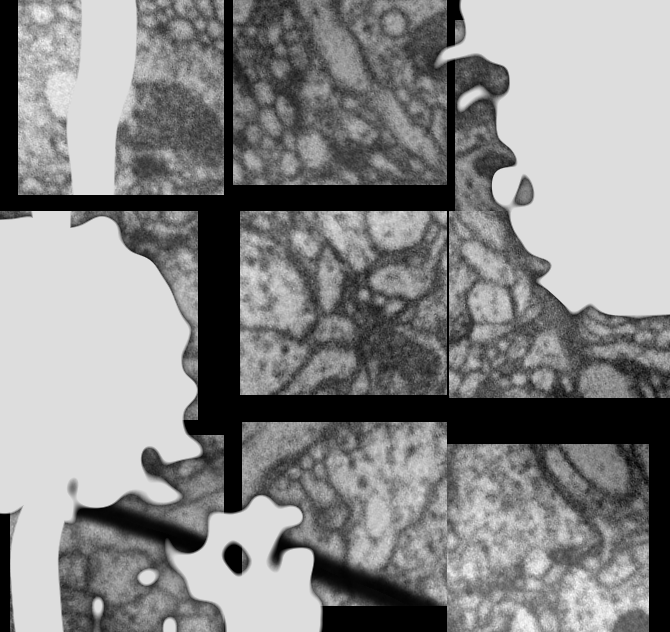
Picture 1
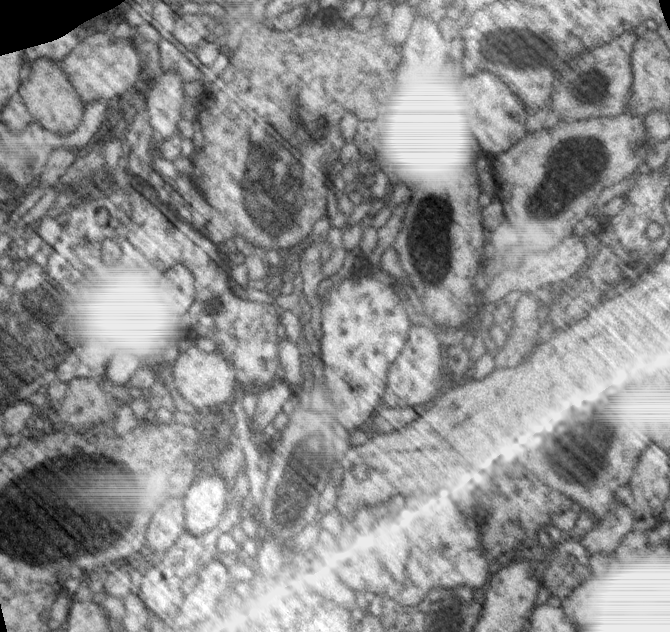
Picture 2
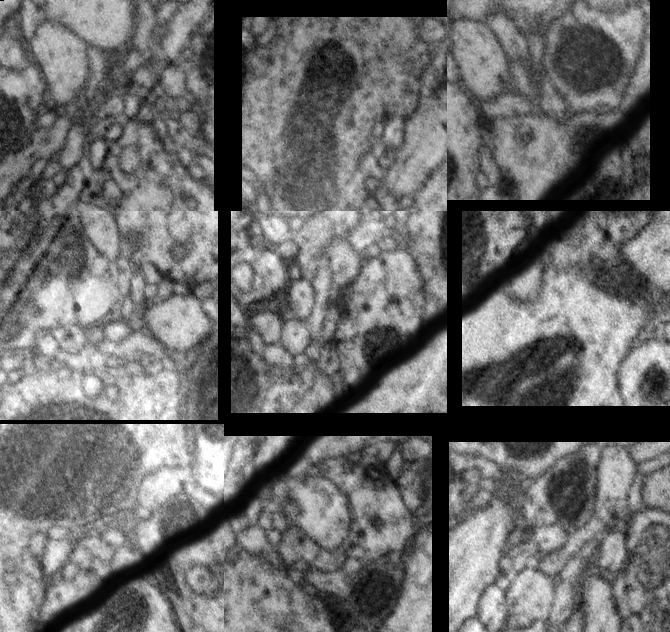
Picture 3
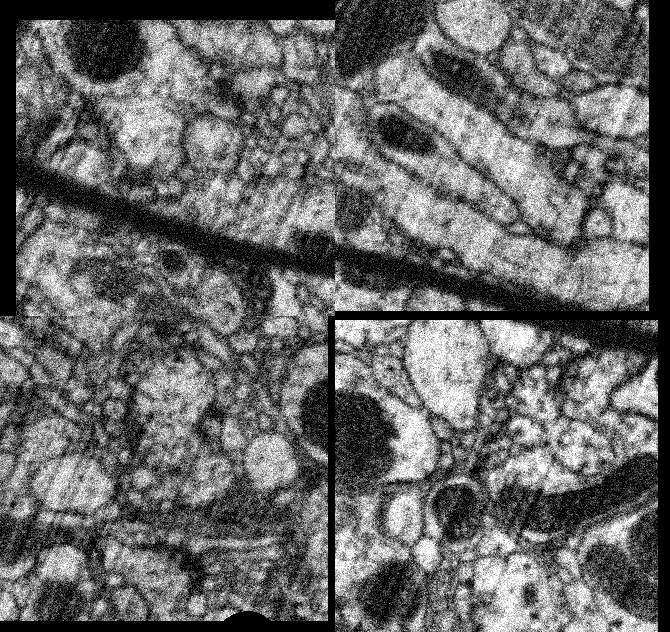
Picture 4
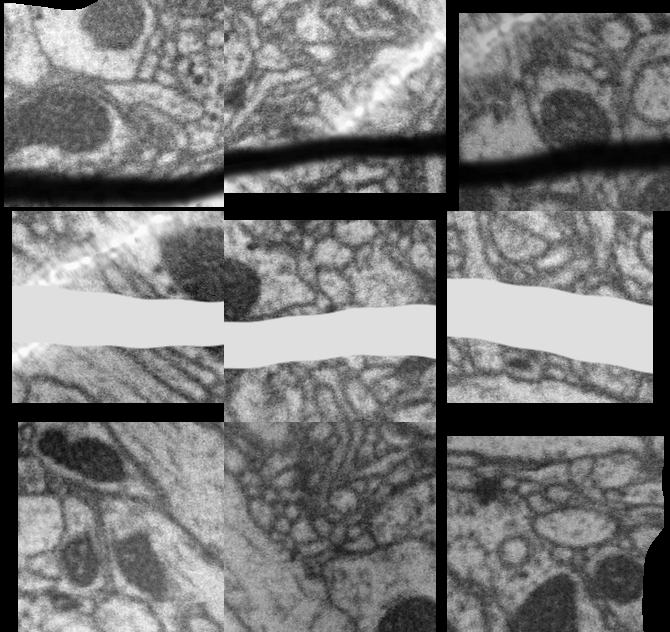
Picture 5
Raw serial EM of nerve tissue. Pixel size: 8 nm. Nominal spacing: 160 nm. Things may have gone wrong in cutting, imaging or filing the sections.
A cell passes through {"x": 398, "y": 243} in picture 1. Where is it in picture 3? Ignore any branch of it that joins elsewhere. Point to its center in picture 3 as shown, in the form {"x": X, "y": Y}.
{"x": 177, "y": 322}

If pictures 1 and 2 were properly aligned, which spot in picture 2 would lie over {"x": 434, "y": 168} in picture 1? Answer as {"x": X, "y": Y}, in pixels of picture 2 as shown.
{"x": 150, "y": 383}

